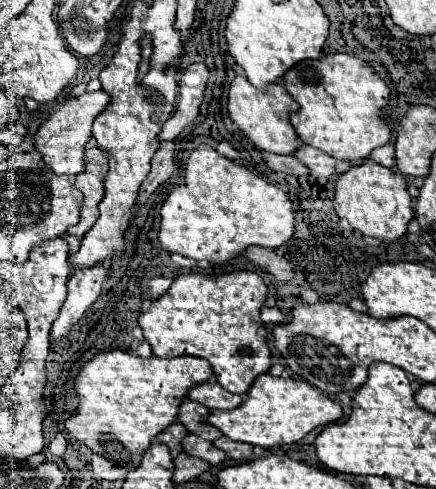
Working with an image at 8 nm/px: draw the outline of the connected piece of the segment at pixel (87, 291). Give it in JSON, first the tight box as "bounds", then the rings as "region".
{"bounds":[50,265,108,343],"region":[[[104,265],[90,267],[88,271],[86,269],[78,271],[76,275],[70,277],[68,297],[50,331],[52,343],[58,343],[62,337],[66,337],[70,329],[82,319],[84,311],[98,299],[106,277],[108,277],[108,269],[104,269]]]}

